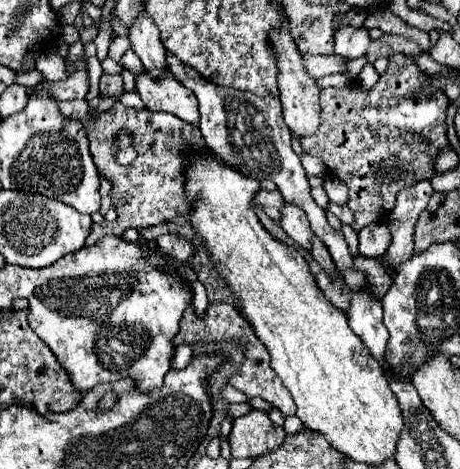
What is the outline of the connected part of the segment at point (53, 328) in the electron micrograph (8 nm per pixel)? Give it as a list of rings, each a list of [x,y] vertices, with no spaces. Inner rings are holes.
[[[105,235],[93,247],[83,247],[73,255],[69,253],[51,267],[29,269],[29,315],[41,317],[41,325],[33,325],[33,331],[55,353],[59,363],[67,369],[73,385],[81,393],[87,393],[97,383],[109,383],[123,377],[135,379],[137,389],[147,393],[155,387],[161,387],[165,373],[171,369],[171,359],[175,353],[173,339],[185,309],[193,301],[193,289],[177,269],[167,271],[147,263],[149,253],[151,251],[145,243],[129,243],[123,237]],[[55,281],[57,313],[53,305]]]

